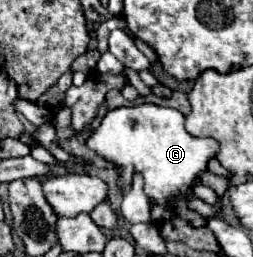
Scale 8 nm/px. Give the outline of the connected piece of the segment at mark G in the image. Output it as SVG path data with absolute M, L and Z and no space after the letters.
M141 104L131 108L117 108L107 112L101 126L89 136L87 146L91 146L99 156L119 164L119 188L127 190L131 184L133 170L145 176L147 196L173 208L179 196L189 190L197 176L207 168L207 160L215 156L217 142L213 138L193 138L183 128L185 116L173 108L163 108L155 104Z

